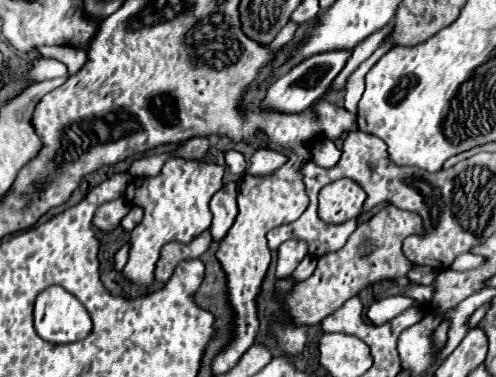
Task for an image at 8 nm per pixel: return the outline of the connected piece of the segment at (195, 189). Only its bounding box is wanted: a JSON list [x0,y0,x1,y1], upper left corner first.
[122,159,224,285]

